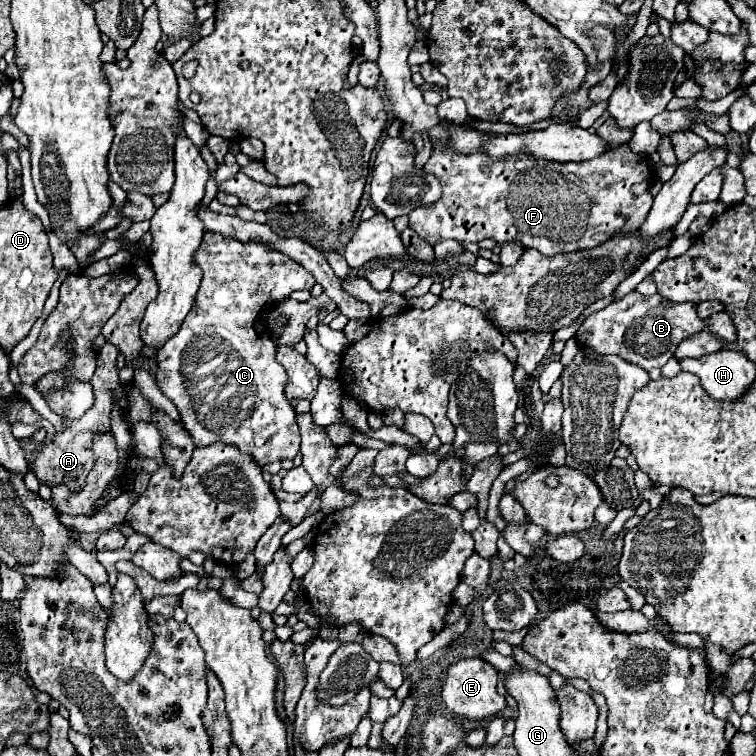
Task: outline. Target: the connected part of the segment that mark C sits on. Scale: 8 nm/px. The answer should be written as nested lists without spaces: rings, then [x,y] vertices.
[[[215,232],[203,234],[203,244],[195,252],[195,264],[203,270],[201,286],[195,296],[195,310],[189,312],[189,320],[183,322],[167,346],[159,350],[157,386],[177,406],[181,422],[193,436],[197,448],[213,442],[233,444],[243,454],[251,454],[259,466],[275,460],[293,460],[299,452],[301,434],[295,410],[285,398],[287,374],[275,360],[277,342],[261,318],[267,316],[271,302],[281,302],[289,298],[291,292],[310,290],[315,278],[299,262],[263,242],[241,242],[233,236]]]

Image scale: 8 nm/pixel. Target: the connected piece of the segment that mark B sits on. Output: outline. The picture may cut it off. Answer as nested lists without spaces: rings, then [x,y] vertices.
[[[629,292],[625,298],[609,304],[607,308],[593,312],[577,332],[577,342],[599,354],[619,354],[631,364],[645,370],[661,368],[669,358],[675,356],[675,348],[695,332],[701,332],[705,322],[697,316],[695,304],[675,304],[663,296],[641,296]]]

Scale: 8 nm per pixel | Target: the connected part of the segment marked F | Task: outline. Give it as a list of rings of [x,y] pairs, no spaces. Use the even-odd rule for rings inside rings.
[[[433,128],[429,132],[429,138],[433,142],[433,152],[431,152],[431,158],[427,160],[425,164],[425,172],[431,172],[435,176],[439,176],[439,182],[441,182],[441,188],[443,188],[443,196],[437,204],[431,204],[431,206],[419,206],[415,208],[411,214],[409,214],[409,226],[423,238],[427,240],[431,246],[441,242],[441,240],[447,240],[447,238],[453,238],[453,240],[469,240],[469,242],[481,242],[485,238],[491,238],[499,244],[511,244],[517,240],[517,244],[521,244],[523,248],[535,248],[539,252],[543,252],[545,256],[557,256],[557,254],[565,254],[565,252],[573,252],[573,250],[587,250],[587,248],[595,248],[603,242],[607,242],[613,234],[617,232],[629,232],[629,230],[637,230],[639,224],[643,224],[643,220],[647,218],[647,212],[651,210],[651,204],[653,204],[653,196],[649,194],[649,186],[651,186],[651,180],[653,180],[653,170],[649,166],[649,160],[645,156],[639,156],[639,154],[633,154],[629,150],[627,144],[619,146],[617,148],[617,156],[601,156],[601,158],[593,158],[593,160],[587,160],[587,162],[551,162],[551,160],[539,160],[539,158],[533,158],[533,156],[507,156],[505,160],[491,160],[491,156],[485,156],[485,152],[469,152],[469,154],[461,154],[461,152],[455,152],[453,148],[449,148],[447,144],[447,128]]]

